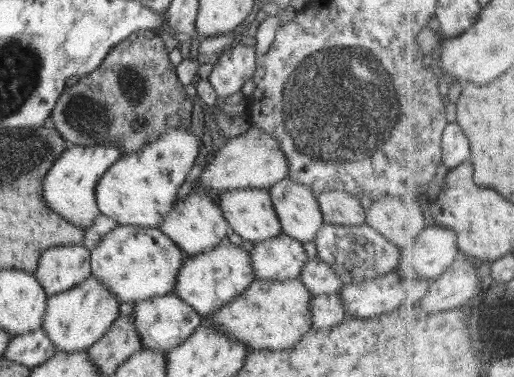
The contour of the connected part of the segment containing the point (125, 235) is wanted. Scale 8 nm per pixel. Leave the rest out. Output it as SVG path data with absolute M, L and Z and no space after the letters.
M118 225L98 239L98 245L90 251L92 276L96 276L118 298L118 302L132 302L164 296L173 292L178 271L186 260L186 254L174 240L170 240L156 227Z

